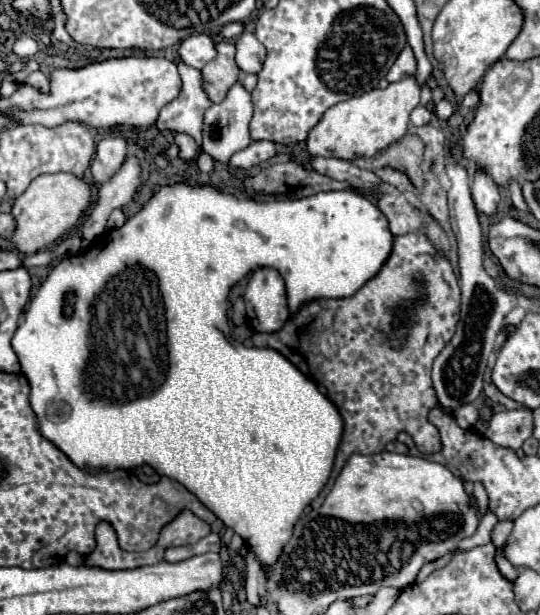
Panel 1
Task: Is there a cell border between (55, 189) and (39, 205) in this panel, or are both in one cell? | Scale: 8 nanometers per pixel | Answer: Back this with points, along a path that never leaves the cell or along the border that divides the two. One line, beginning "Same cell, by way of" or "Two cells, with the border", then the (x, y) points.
Same cell, by way of (49, 199)

